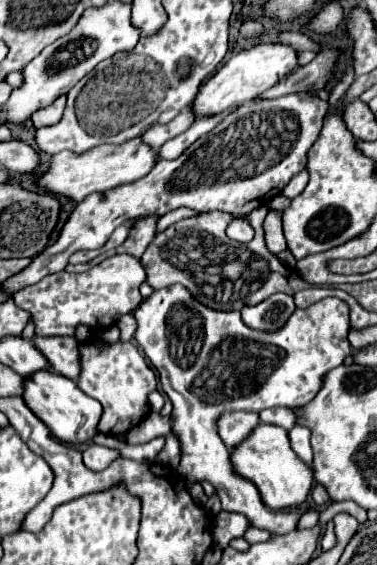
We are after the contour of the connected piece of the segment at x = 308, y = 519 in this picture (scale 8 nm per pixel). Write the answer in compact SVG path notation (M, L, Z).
M309 510L304 513L297 524L297 529L308 529L314 527L319 521L320 512L317 510Z

